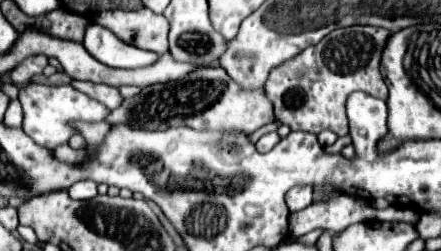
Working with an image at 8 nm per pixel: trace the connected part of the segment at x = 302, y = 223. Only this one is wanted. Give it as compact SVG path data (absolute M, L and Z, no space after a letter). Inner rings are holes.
M339 195L327 203L311 203L303 211L289 217L289 229L291 235L305 235L313 229L331 231L337 235L349 225L365 221L365 207L369 207L365 201L351 195Z

